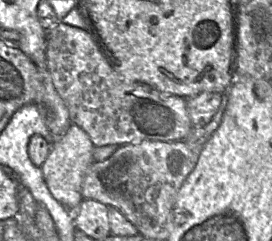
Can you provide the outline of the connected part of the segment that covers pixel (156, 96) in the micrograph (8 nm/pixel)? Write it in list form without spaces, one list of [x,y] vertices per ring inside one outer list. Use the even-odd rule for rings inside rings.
[[[62,22],[51,27],[46,33],[46,59],[53,85],[68,108],[72,124],[83,129],[95,147],[121,147],[142,141],[179,141],[185,139],[193,128],[185,98],[165,94],[144,83],[122,79],[86,30]]]

